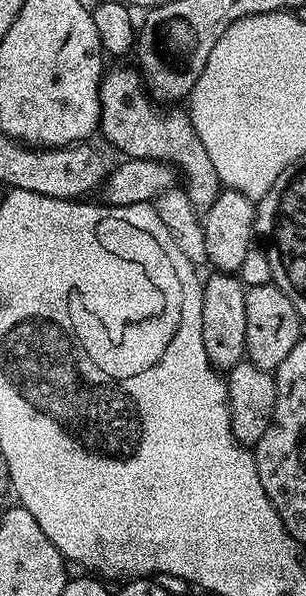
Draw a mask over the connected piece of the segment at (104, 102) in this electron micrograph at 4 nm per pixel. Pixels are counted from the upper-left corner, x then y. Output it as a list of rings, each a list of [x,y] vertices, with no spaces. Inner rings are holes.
[[[134,66],[108,70],[99,85],[99,126],[113,146],[129,159],[155,159],[170,163],[181,176],[181,187],[199,213],[206,213],[217,201],[221,184],[213,161],[193,127],[188,112],[168,109],[144,90],[143,76]]]

